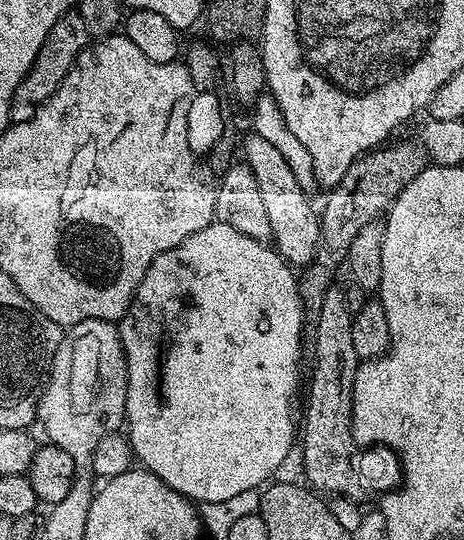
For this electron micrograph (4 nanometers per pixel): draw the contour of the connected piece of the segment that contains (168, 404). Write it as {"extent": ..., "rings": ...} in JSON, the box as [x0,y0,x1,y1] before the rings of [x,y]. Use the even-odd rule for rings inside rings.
{"extent":[117,220,304,504],"rings":[[[217,220],[210,222],[208,228],[192,232],[188,240],[152,260],[148,272],[144,272],[144,280],[140,280],[134,299],[130,301],[126,315],[117,323],[118,335],[126,357],[124,430],[130,439],[133,457],[137,461],[139,458],[142,461],[139,463],[151,474],[164,480],[168,488],[180,492],[195,504],[232,500],[232,496],[240,496],[240,492],[258,490],[275,477],[273,474],[285,464],[290,449],[293,446],[295,449],[296,446],[294,393],[298,390],[298,365],[302,362],[302,326],[304,327],[302,301],[298,291],[298,280],[290,263],[277,249],[266,245],[265,241],[244,236],[244,232],[236,232],[232,224],[224,224]]]}

